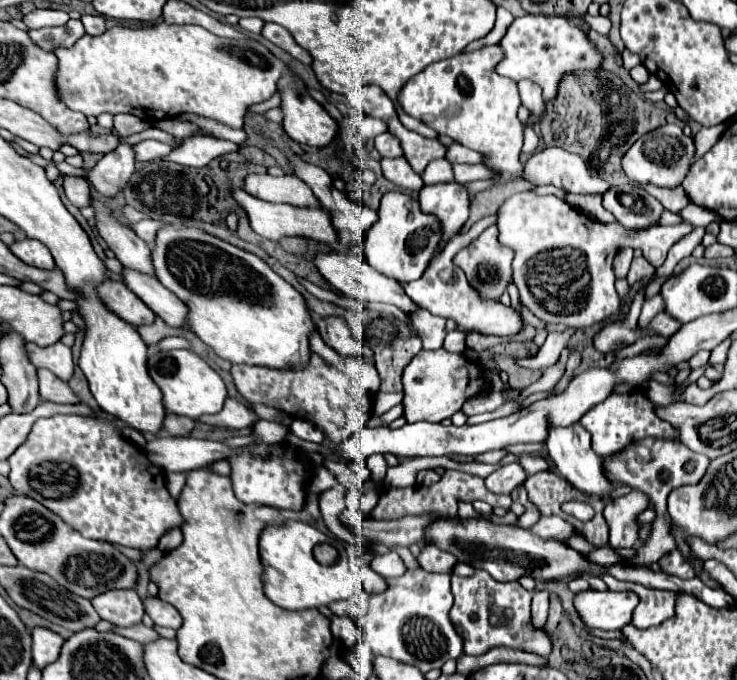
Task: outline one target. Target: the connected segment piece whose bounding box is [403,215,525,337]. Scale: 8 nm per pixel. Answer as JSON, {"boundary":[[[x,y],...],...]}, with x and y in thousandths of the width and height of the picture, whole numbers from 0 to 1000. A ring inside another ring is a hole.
{"boundary":[[[673,316],[657,319],[635,338],[634,346],[626,343],[626,346],[615,349],[609,354],[609,360],[598,369],[598,375],[593,375],[585,384],[577,404],[560,416],[547,416],[547,425],[569,451],[579,454],[588,463],[615,469],[620,475],[620,481],[628,487],[650,487],[650,490],[661,490],[661,493],[672,493],[672,496],[701,496],[712,484],[707,463],[693,449],[682,449],[677,440],[655,440],[650,434],[650,428],[636,419],[631,401],[612,384],[615,375],[636,360],[661,334],[672,331],[673,325]]]}

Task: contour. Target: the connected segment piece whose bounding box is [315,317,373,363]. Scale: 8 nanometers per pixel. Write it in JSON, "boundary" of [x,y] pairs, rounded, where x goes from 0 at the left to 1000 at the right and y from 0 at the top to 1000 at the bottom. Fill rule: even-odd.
{"boundary":[[[441,466],[430,469],[430,487],[438,496],[438,501],[455,513],[463,525],[493,525],[501,534],[506,534],[506,516],[493,510],[484,499],[476,496],[474,481],[465,469],[460,466]]]}

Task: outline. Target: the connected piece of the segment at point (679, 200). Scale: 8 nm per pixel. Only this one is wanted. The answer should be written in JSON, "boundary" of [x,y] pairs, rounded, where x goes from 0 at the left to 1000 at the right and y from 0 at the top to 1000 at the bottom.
{"boundary":[[[872,275],[881,287],[886,287],[889,293],[894,293],[900,299],[902,307],[913,310],[913,313],[921,313],[932,299],[935,299],[935,290],[929,287],[929,281],[924,275],[916,275],[916,278],[900,278],[900,275]]]}

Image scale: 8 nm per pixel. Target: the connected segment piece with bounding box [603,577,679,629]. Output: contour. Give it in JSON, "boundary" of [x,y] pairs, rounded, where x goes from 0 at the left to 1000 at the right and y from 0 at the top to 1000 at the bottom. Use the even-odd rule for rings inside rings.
{"boundary":[[[821,849],[818,854],[826,866],[834,866],[834,869],[856,866],[859,872],[867,875],[867,890],[859,899],[859,919],[867,925],[894,919],[897,913],[913,907],[913,901],[916,901],[916,884],[921,878],[919,869],[878,866],[878,863],[870,863],[862,857],[851,857],[851,854],[834,854],[829,849]]]}

